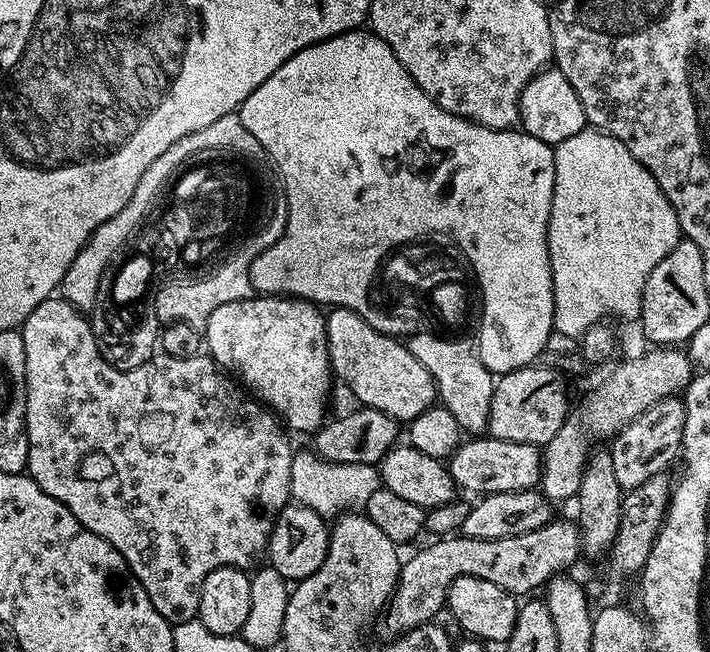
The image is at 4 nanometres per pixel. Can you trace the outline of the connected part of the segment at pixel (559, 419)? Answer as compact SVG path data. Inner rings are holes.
M529 366L513 372L505 372L495 381L496 389L490 402L490 418L488 419L488 432L491 439L543 446L550 442L550 438L554 438L554 434L560 432L560 427L564 425L564 421L569 419L568 388L564 385L563 380L565 377L552 366L536 367Z

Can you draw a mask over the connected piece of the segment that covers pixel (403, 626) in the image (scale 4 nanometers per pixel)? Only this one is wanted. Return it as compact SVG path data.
M553 519L544 528L520 533L514 537L483 540L463 534L449 534L436 538L425 548L420 548L400 566L400 577L392 598L382 616L384 628L391 634L403 634L431 624L439 612L446 608L448 591L453 580L469 576L482 578L482 582L494 582L517 598L527 597L535 588L543 589L549 580L567 573L568 567L582 556L580 529L568 520Z

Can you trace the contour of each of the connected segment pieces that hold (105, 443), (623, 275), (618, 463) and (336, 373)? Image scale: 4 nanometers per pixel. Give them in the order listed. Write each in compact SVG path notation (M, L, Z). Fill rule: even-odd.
M49 298L35 305L19 329L26 350L27 475L35 480L41 490L50 494L50 498L62 502L62 506L66 506L66 510L70 510L70 514L74 514L74 518L86 526L86 530L98 534L98 538L110 542L110 546L122 554L128 563L128 571L146 590L158 614L162 614L173 625L195 620L200 611L202 582L206 582L214 569L230 566L248 570L259 556L261 559L265 555L272 524L285 504L289 503L292 494L290 466L294 447L288 441L289 433L282 427L281 421L265 405L246 394L245 389L211 356L199 354L194 357L170 357L156 354L142 366L134 366L134 370L123 372L110 366L110 362L106 362L98 350L96 332L88 325L88 319L85 313L63 298Z
M585 126L574 138L566 138L566 142L555 145L554 148L554 194L552 195L552 209L548 219L548 265L552 267L552 301L554 302L554 314L552 323L557 333L561 332L564 336L575 336L580 338L588 328L596 324L607 321L607 316L621 316L624 320L639 321L640 307L642 306L642 294L646 286L646 278L674 250L674 246L682 239L680 223L676 217L676 211L670 206L666 194L658 186L654 174L618 142L618 138L607 136L606 133L599 131L591 126Z
M672 395L650 406L615 436L611 441L610 451L614 458L614 475L617 476L618 486L622 490L642 486L648 479L663 473L667 464L680 456L685 422L684 401L679 395Z
M333 307L327 313L328 362L332 366L333 377L339 383L341 380L361 400L363 407L381 411L397 422L407 422L437 403L436 384L426 366L410 354L407 343L400 341L399 344L388 335L392 334L374 330L349 308Z

